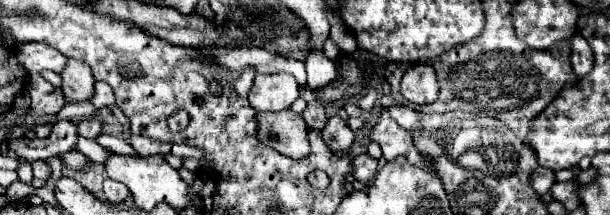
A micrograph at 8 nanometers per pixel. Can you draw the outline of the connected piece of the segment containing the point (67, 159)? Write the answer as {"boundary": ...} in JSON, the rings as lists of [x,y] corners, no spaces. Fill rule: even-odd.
{"boundary":[[[73,148],[69,152],[63,152],[57,158],[61,160],[63,166],[67,166],[71,170],[77,170],[77,172],[87,172],[91,168],[91,160],[85,154],[81,154],[77,148]]]}

